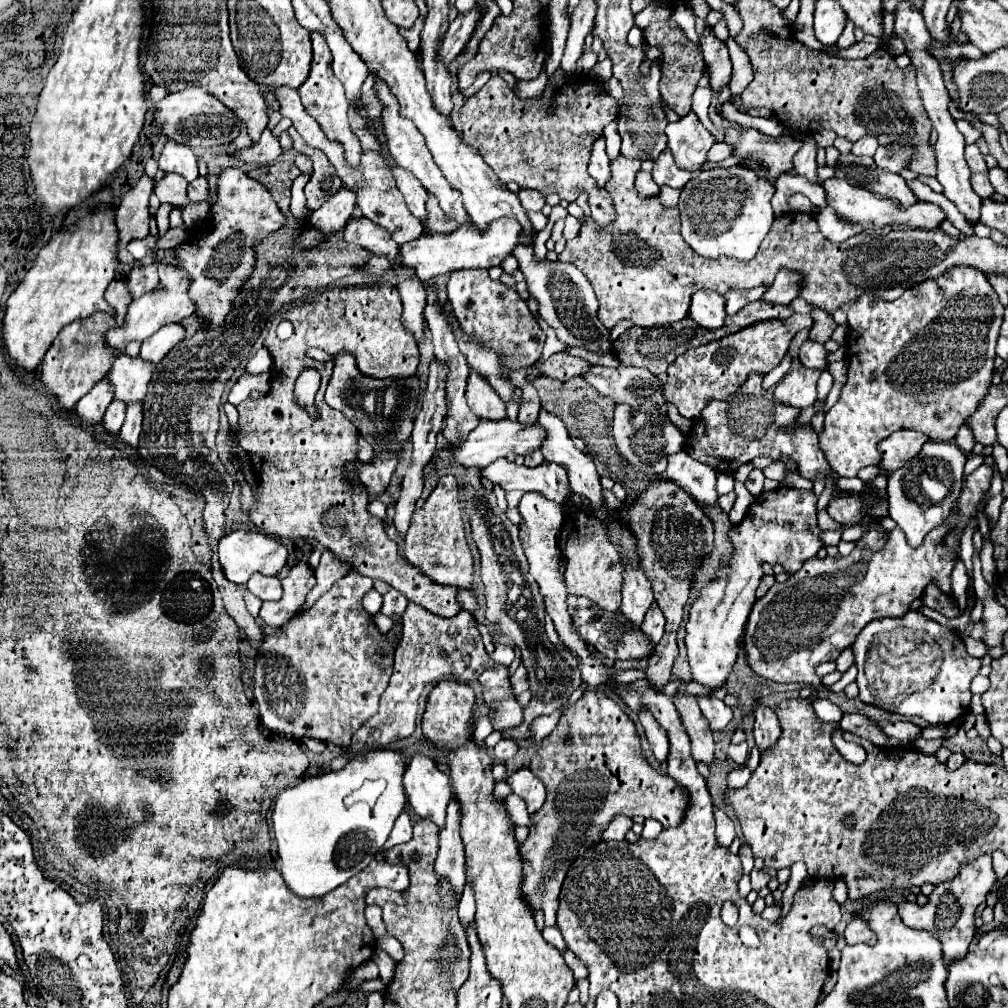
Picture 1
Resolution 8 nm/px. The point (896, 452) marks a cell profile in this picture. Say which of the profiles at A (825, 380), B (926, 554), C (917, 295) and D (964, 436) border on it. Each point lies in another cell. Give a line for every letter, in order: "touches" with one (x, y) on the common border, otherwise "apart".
A: apart
B: apart
C: touches (898, 430)
D: apart

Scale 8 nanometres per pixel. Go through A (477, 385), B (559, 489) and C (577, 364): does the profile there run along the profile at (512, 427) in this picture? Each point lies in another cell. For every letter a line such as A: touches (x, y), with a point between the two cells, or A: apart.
A: touches (492, 420)
B: touches (492, 462)
C: apart

